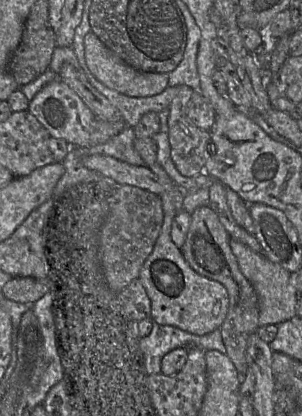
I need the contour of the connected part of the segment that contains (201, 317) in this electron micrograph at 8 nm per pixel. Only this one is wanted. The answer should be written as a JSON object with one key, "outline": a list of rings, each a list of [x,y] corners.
{"outline":[[[135,139],[133,144],[144,165],[158,177],[163,188],[160,195],[164,212],[161,230],[138,277],[150,299],[151,318],[159,324],[171,325],[196,335],[210,333],[221,328],[225,319],[229,307],[228,291],[220,282],[194,271],[171,239],[172,223],[183,209],[185,193],[157,161],[157,146],[154,139]]]}

